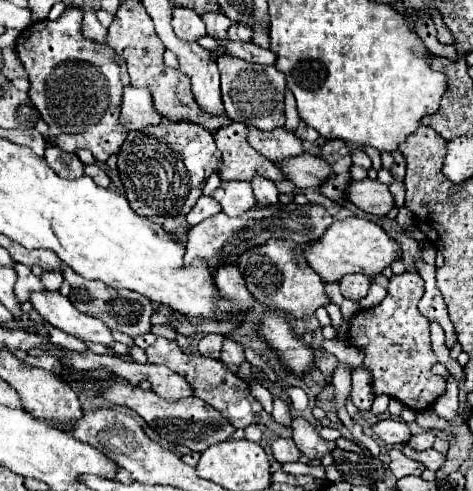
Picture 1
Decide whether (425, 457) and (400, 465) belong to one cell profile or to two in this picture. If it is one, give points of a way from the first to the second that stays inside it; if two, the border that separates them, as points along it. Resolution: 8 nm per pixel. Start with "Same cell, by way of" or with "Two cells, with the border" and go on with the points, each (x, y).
Two cells, with the border (402, 450), (405, 456), (408, 456), (409, 458), (412, 458), (413, 460), (416, 460), (417, 462), (424, 464), (424, 467), (426, 468)

